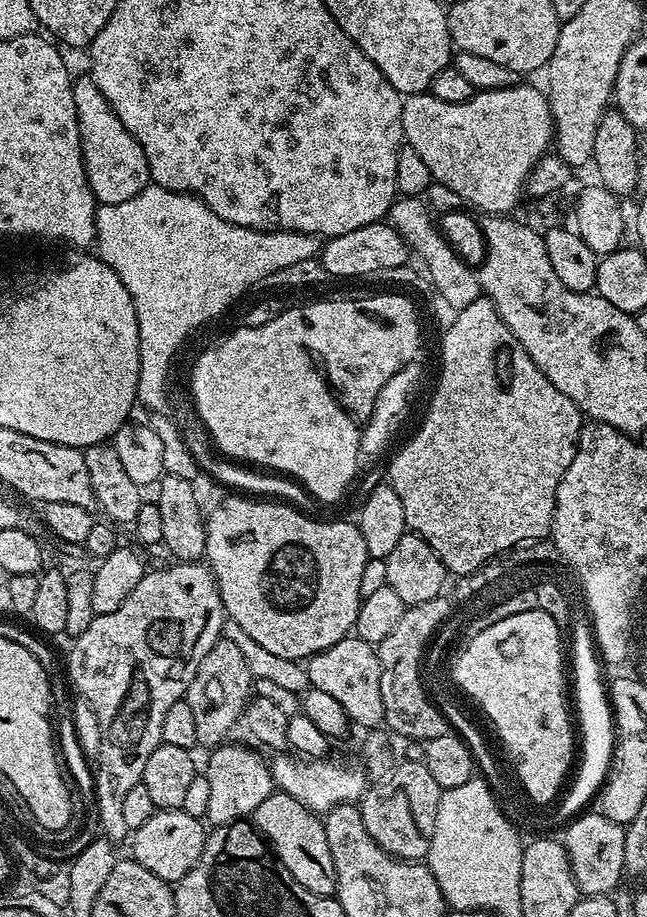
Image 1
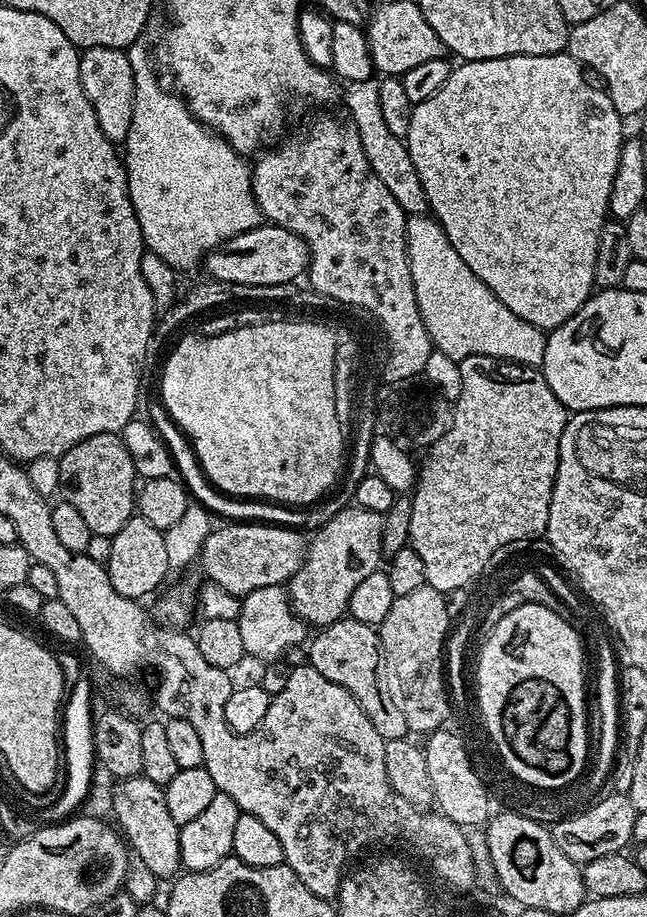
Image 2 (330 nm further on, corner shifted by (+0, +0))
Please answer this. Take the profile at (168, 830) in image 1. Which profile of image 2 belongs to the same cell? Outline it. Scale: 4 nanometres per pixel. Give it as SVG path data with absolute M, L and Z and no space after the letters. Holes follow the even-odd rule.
M143 774L131 776L125 780L116 780L113 786L113 808L111 815L118 825L129 849L134 853L135 859L146 862L150 874L157 878L172 878L181 871L180 855L180 826L174 822L170 810L166 807L163 787Z

